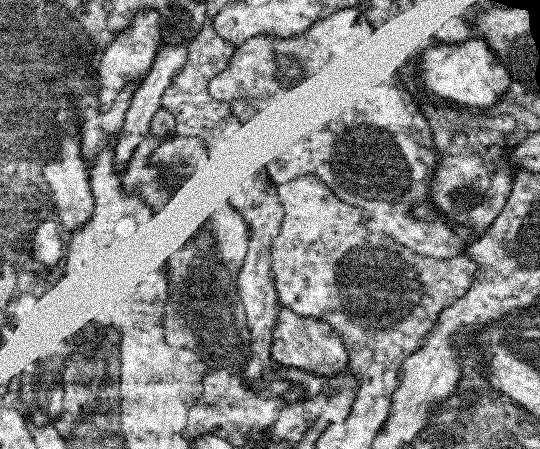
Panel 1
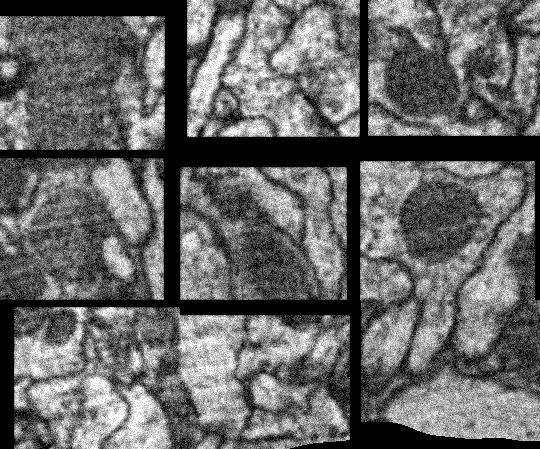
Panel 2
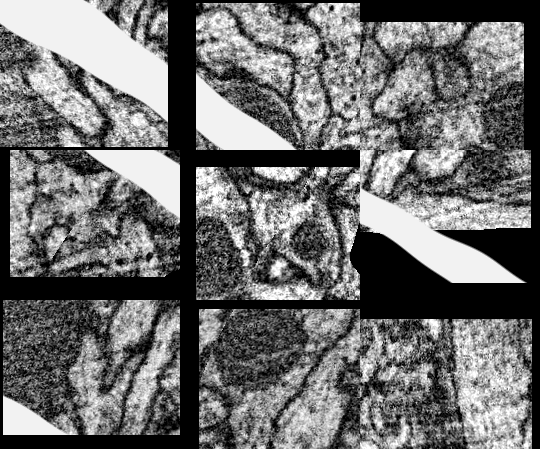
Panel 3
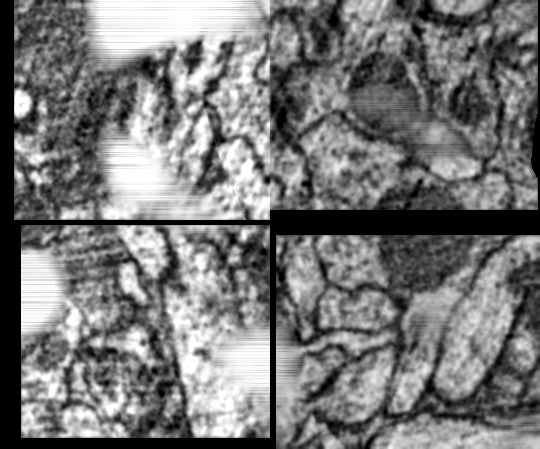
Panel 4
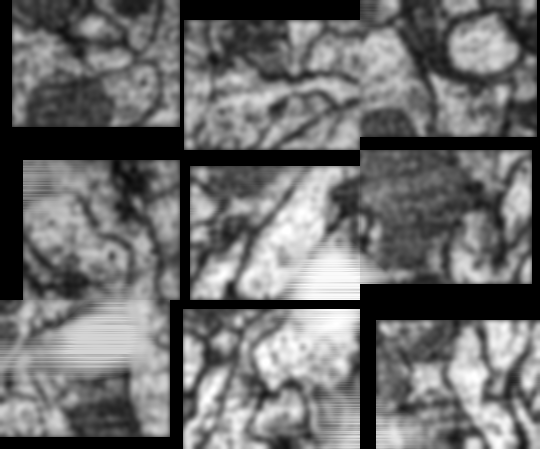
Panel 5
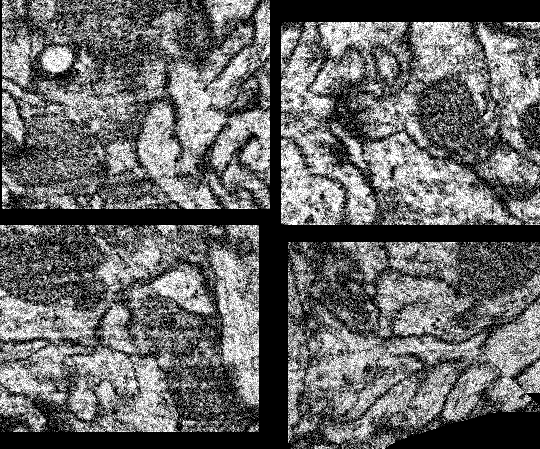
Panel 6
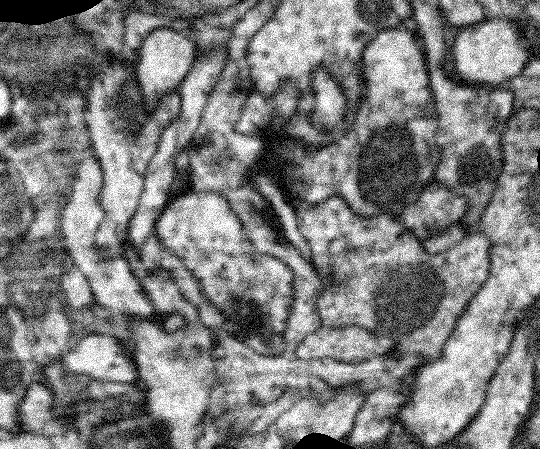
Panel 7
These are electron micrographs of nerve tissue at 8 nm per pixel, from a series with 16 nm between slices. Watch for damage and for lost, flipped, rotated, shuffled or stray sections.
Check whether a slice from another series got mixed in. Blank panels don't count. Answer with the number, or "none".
none

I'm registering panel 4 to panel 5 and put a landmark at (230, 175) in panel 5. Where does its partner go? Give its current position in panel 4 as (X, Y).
(409, 273)

